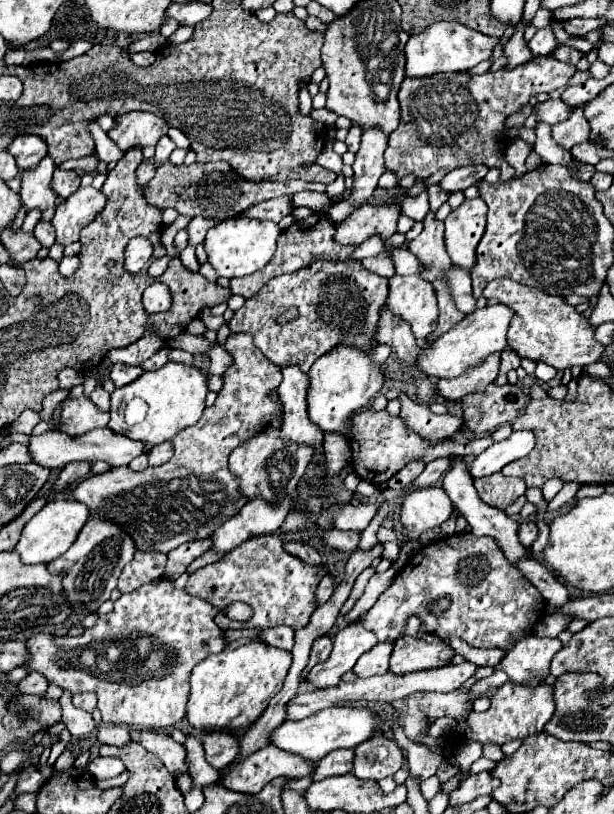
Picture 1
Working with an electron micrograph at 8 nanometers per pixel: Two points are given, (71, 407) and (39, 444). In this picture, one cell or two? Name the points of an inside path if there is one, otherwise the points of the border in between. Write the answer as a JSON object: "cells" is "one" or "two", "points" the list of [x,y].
{"cells":"two","points":[[58,428],[60,431],[63,431],[64,433],[73,436],[83,435],[84,433],[87,433],[88,431],[93,431],[94,429],[107,428]]}

